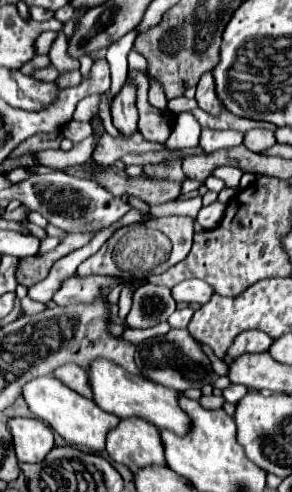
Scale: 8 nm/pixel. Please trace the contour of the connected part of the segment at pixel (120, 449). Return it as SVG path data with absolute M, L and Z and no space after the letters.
M137 417L121 419L121 423L109 431L107 453L115 463L127 465L133 473L147 465L167 465L159 429Z

